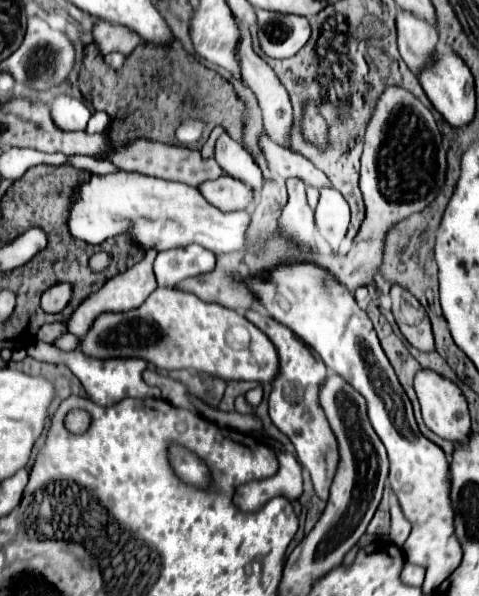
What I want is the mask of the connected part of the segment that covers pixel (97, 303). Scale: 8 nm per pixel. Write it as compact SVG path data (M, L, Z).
M151 250L151 252L145 254L145 258L143 258L139 264L135 264L133 268L129 268L129 270L123 272L123 274L117 274L117 276L109 278L99 292L91 294L91 298L85 300L85 302L73 312L71 320L67 322L69 332L81 338L81 336L85 336L85 334L89 332L89 328L93 326L95 318L97 318L101 312L125 312L125 310L133 310L133 308L141 306L141 304L149 298L149 294L155 290L155 274L153 274L153 260L155 260L155 256L157 256L157 250Z

